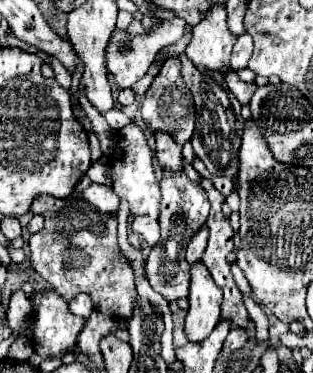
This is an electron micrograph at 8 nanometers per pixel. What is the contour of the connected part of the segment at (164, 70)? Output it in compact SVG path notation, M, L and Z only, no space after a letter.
M169 57L163 61L159 75L153 79L153 85L141 103L141 117L151 133L169 133L179 145L185 145L191 139L195 129L193 97L181 77L181 61L177 57Z

